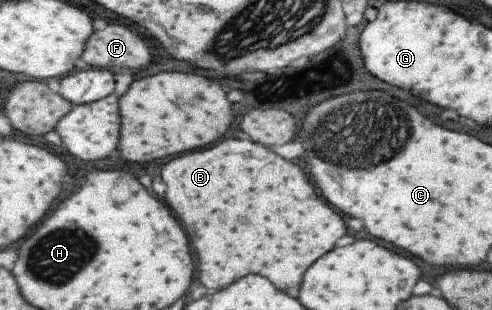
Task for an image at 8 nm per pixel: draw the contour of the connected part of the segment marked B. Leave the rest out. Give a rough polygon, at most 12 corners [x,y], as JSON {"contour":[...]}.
{"contour":[[225,139],[161,171],[211,289],[279,289],[345,233],[301,169]]}

